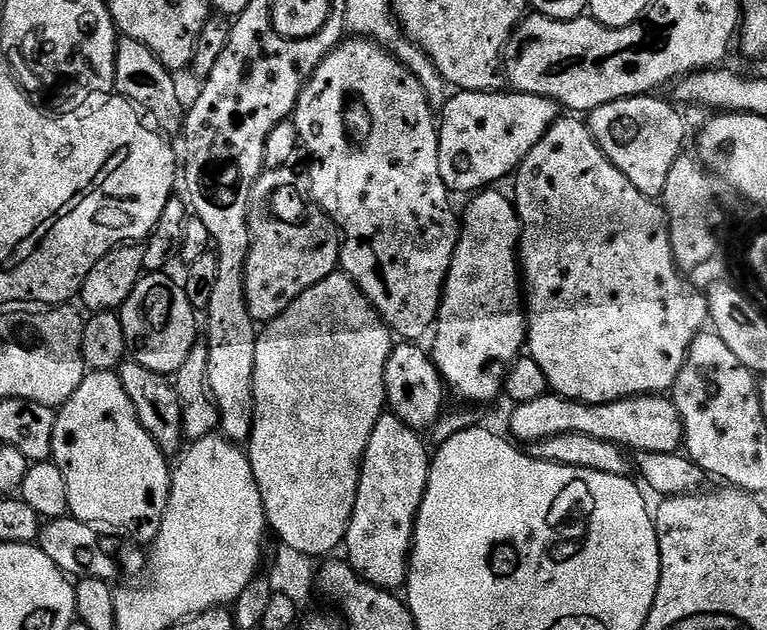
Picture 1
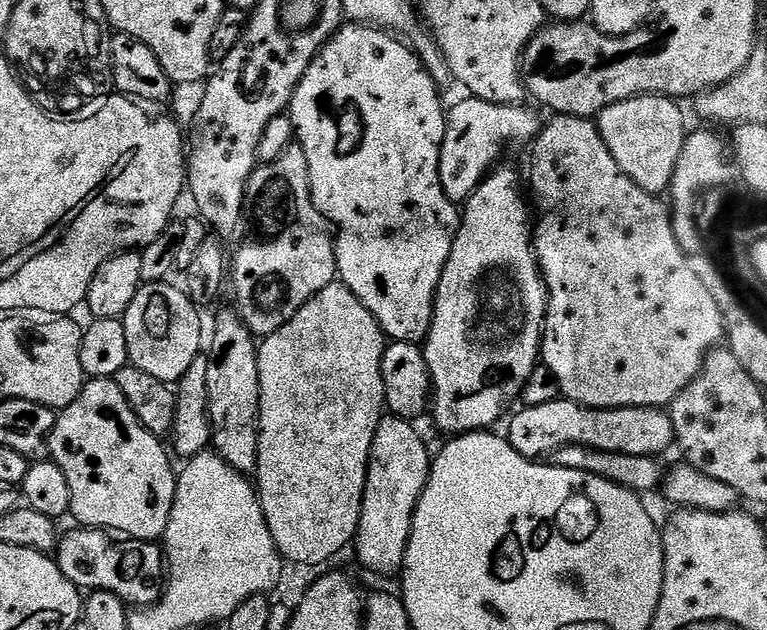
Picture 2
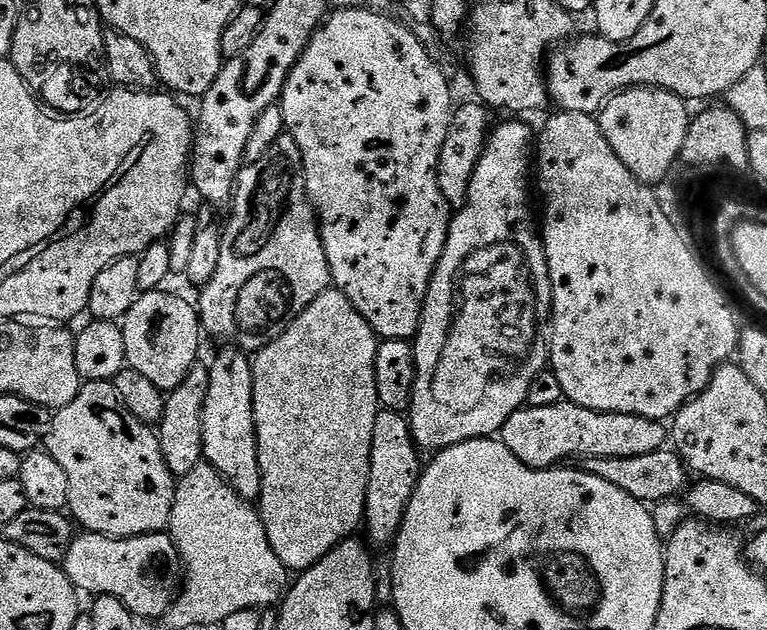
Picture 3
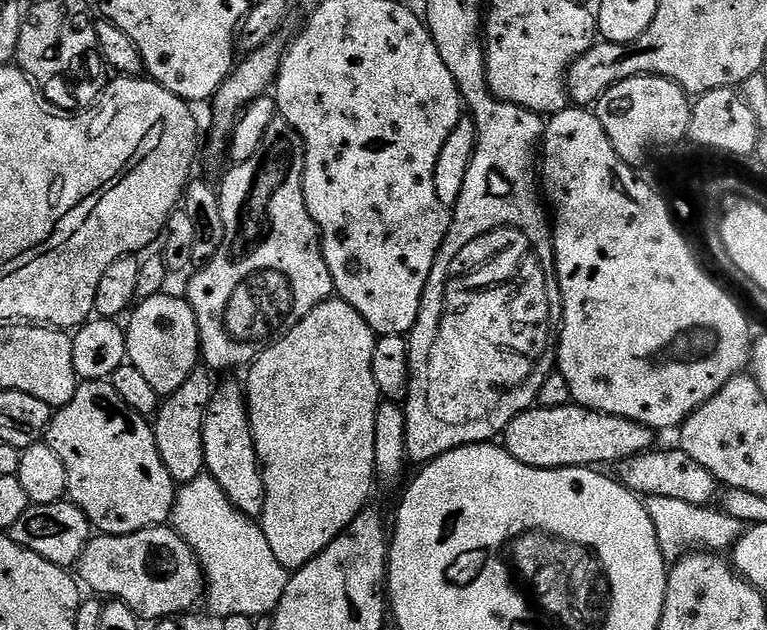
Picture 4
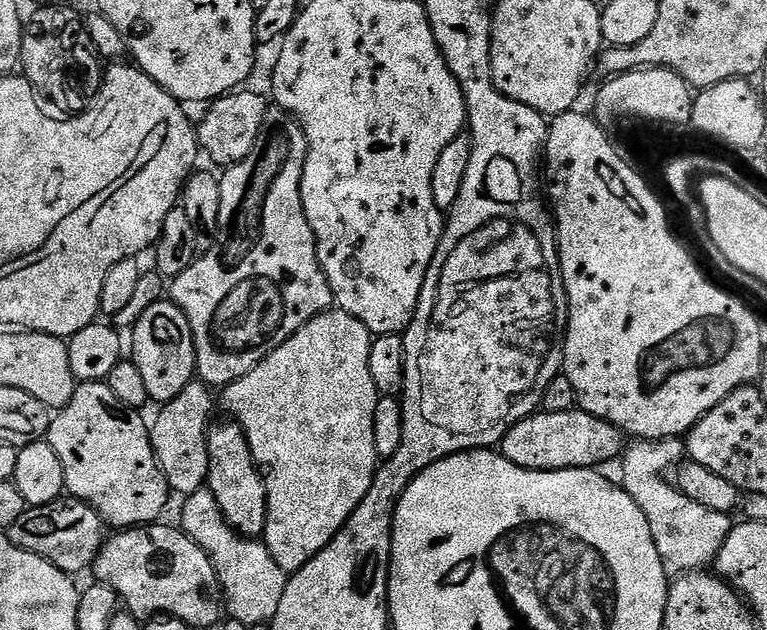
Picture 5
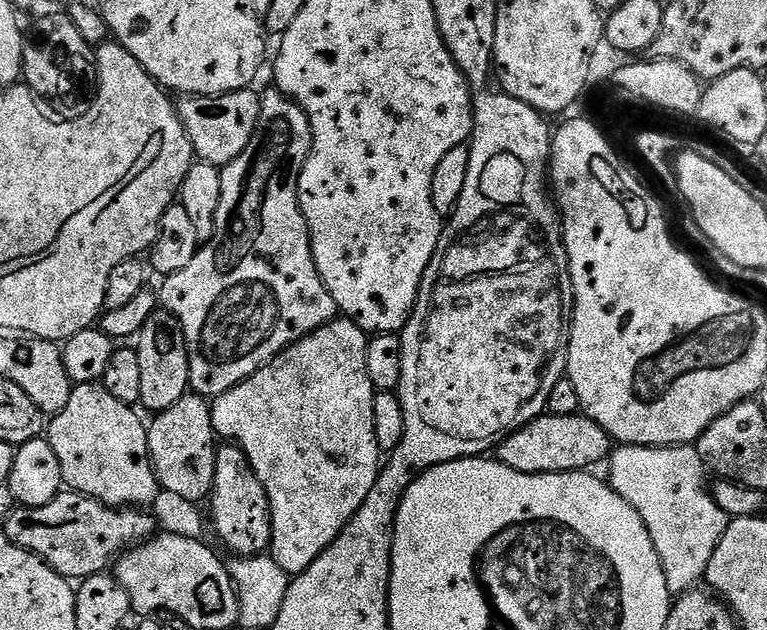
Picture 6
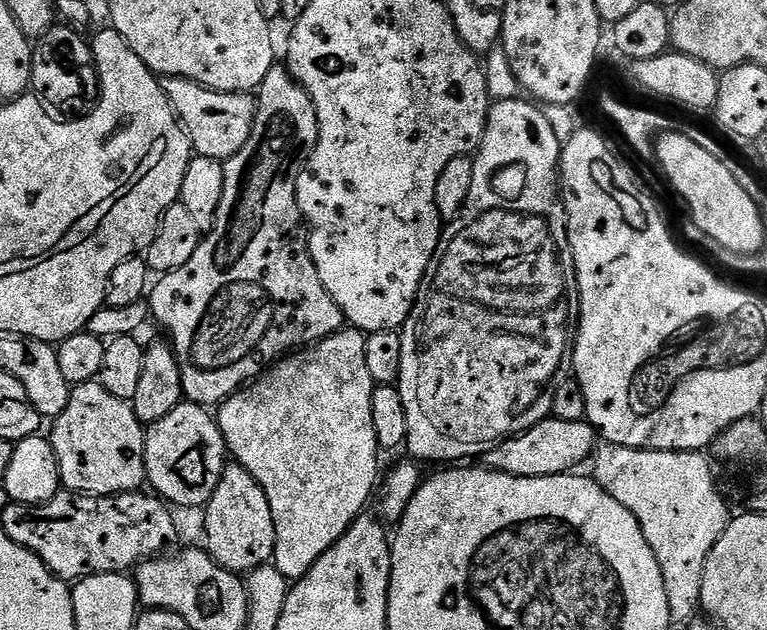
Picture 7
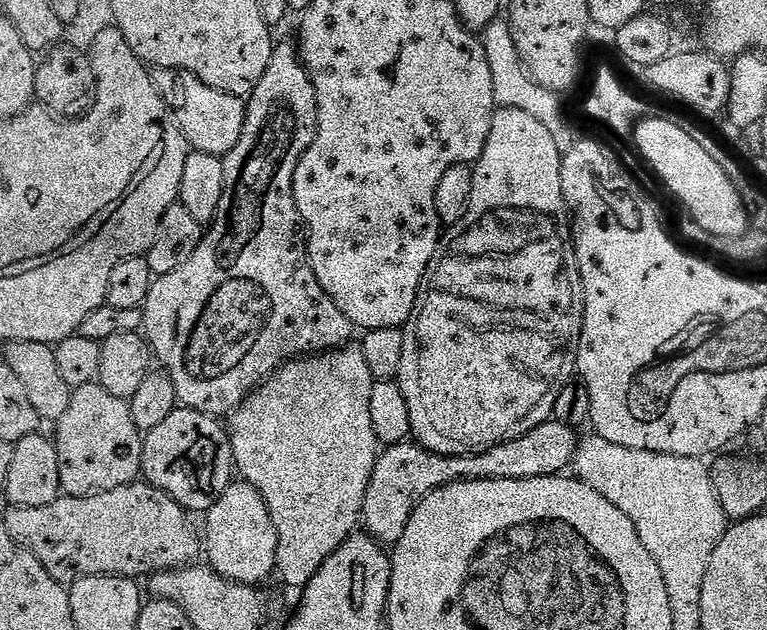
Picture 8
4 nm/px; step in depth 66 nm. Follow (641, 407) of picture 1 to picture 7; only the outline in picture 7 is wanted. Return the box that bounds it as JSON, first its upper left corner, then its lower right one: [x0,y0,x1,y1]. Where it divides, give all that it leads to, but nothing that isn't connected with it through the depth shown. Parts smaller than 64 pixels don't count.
[482,418,598,478]

